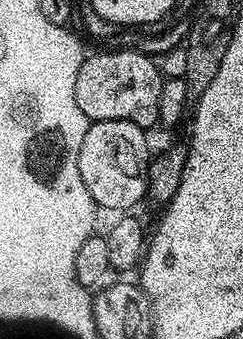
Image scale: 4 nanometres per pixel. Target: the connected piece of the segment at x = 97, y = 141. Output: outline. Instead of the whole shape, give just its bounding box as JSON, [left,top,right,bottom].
[78,118,150,210]

